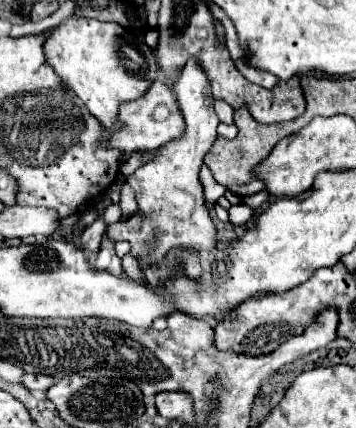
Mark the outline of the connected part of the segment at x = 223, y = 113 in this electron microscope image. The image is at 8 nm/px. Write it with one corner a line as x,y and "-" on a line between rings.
218,100
218,102
214,102
214,110
216,110
220,122
224,122
224,124
234,124
234,118
232,118
234,110
232,110
232,106
228,106
226,102
220,102
220,100

